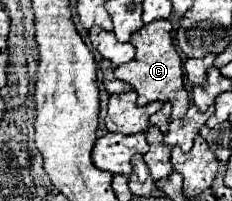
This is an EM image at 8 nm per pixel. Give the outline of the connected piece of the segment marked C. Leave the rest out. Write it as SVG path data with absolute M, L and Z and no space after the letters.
M159 19L155 23L143 25L135 35L131 35L129 43L135 47L137 55L133 61L119 65L115 69L115 77L121 81L127 81L133 91L137 93L137 105L143 107L151 101L169 101L173 105L173 117L183 119L183 115L189 109L189 97L183 87L183 61L173 45L171 35L171 23L167 19Z

